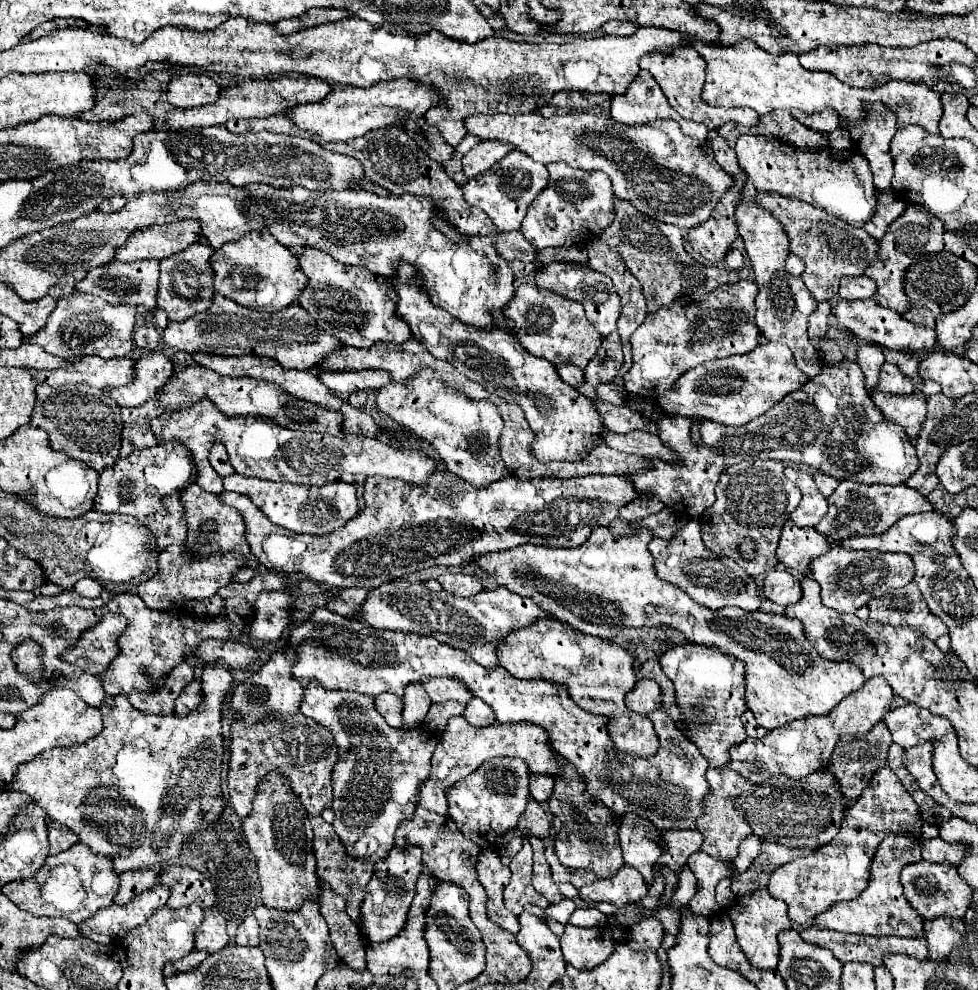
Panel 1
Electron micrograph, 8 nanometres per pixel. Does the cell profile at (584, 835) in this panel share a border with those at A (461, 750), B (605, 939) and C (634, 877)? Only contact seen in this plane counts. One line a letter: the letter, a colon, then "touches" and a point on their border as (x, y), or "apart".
A: touches (562, 765)
B: apart
C: touches (611, 875)

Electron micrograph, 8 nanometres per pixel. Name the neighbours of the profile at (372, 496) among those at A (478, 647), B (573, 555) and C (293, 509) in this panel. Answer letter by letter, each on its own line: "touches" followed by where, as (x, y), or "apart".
A: touches (386, 581)
B: touches (539, 545)
C: touches (285, 527)

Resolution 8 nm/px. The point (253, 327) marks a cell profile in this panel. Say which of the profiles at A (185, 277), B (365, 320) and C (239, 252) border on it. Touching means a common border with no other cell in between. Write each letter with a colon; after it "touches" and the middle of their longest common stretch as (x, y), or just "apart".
A: touches (210, 304)
B: touches (318, 325)
C: touches (251, 307)

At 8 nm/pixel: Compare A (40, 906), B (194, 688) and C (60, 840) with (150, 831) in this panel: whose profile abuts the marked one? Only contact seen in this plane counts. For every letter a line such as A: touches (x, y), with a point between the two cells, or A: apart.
A: touches (114, 866)
B: touches (196, 706)
C: touches (65, 825)

